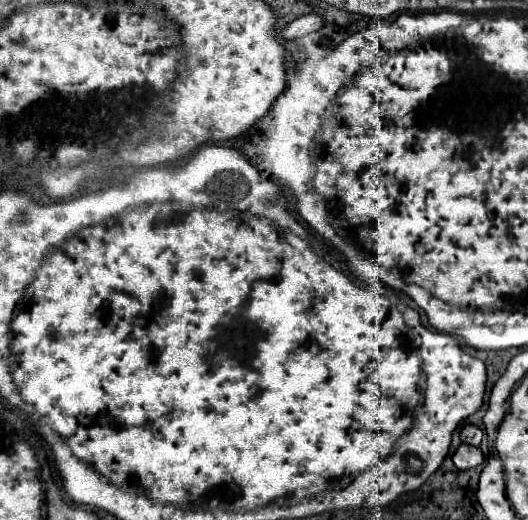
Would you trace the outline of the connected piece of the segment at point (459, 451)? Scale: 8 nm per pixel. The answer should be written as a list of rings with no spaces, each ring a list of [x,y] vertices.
[[[460,444],[452,456],[452,462],[456,464],[458,470],[470,470],[478,464],[482,464],[484,456],[480,452],[480,448],[476,446],[470,446],[470,444]]]

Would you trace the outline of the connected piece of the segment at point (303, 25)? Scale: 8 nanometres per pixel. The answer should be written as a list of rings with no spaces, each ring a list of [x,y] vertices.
[[[308,14],[308,16],[300,16],[296,18],[290,26],[286,26],[282,30],[282,36],[284,38],[300,38],[300,36],[306,36],[310,32],[318,32],[320,28],[324,26],[324,18],[318,16],[318,14]]]

